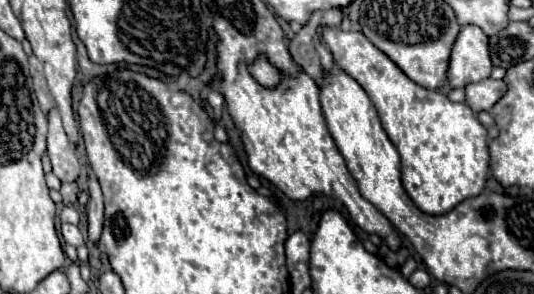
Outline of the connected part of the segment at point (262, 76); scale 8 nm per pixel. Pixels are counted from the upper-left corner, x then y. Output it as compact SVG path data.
M259 57L253 65L249 65L249 71L265 87L275 87L281 79L281 73L265 57Z

